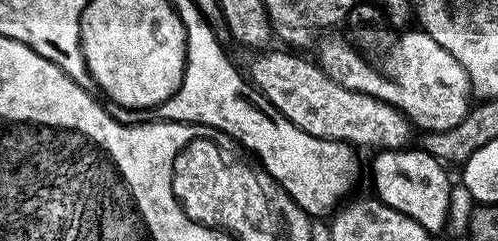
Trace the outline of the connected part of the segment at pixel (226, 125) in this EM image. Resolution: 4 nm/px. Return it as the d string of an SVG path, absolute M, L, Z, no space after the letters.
M195 18L187 24L187 35L189 59L183 84L172 99L159 105L158 119L176 124L204 124L216 133L224 132L240 140L249 151L259 155L262 171L268 172L308 216L323 218L328 215L326 212L334 213L340 207L339 200L350 194L359 176L356 149L338 140L322 140L305 134L305 130L293 126L280 112L268 111L258 99L255 101L248 81L239 77L234 62L223 53L224 47L202 19Z

